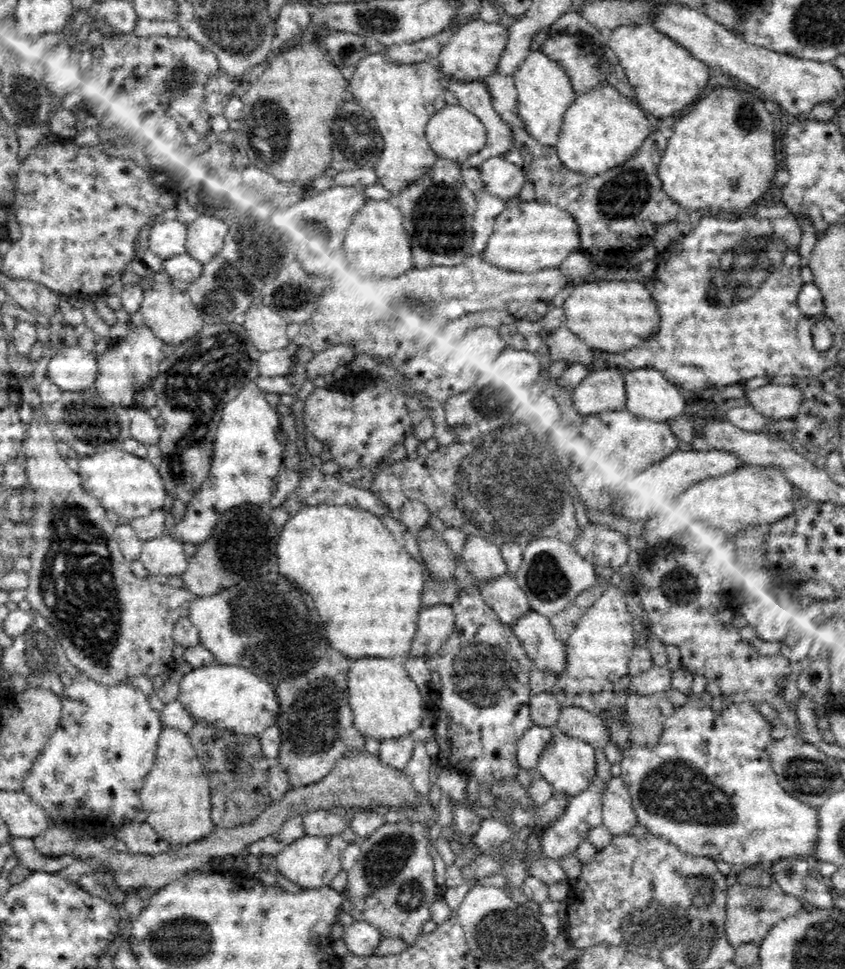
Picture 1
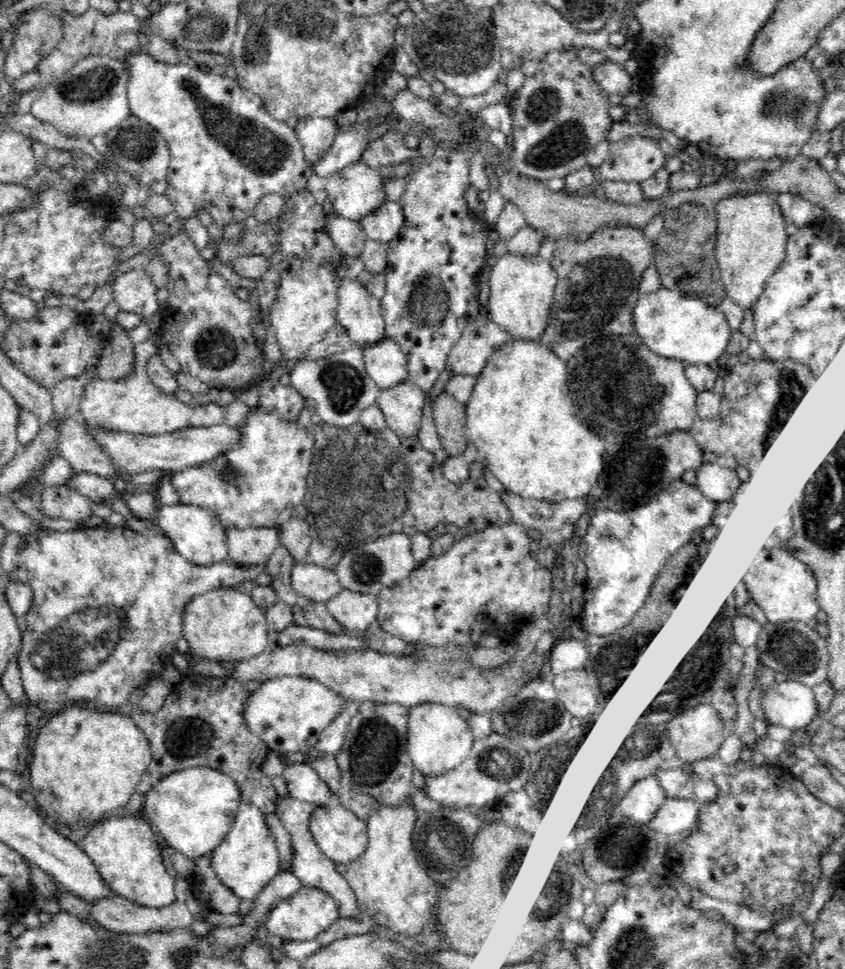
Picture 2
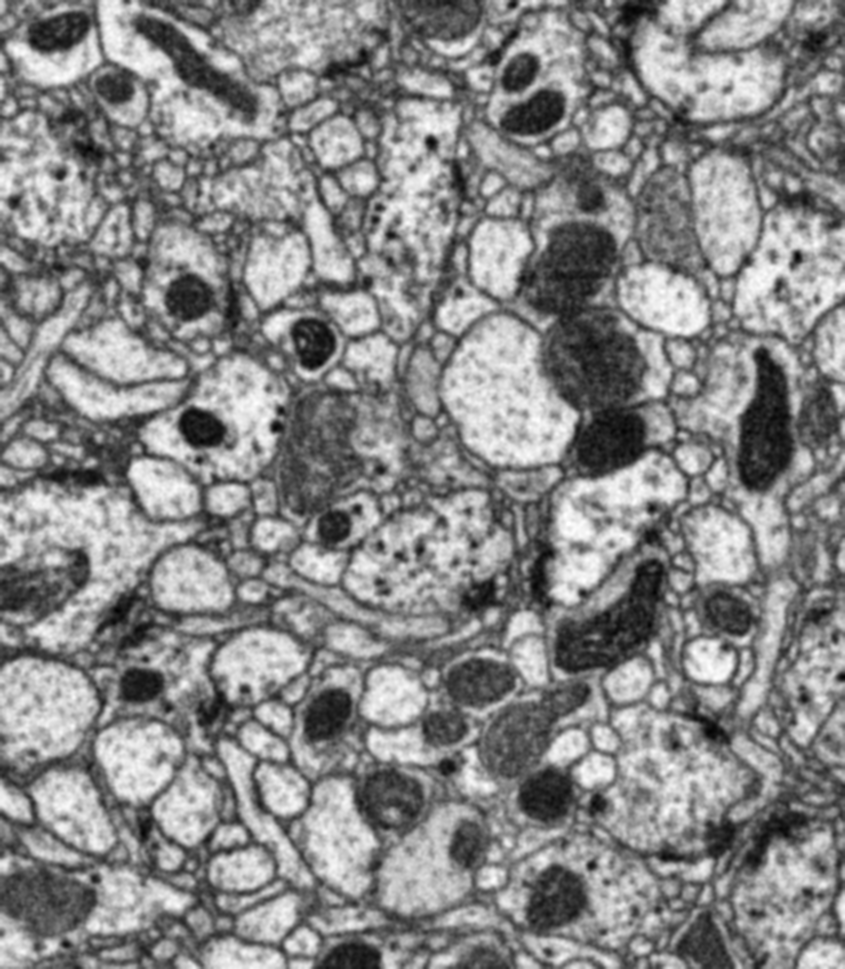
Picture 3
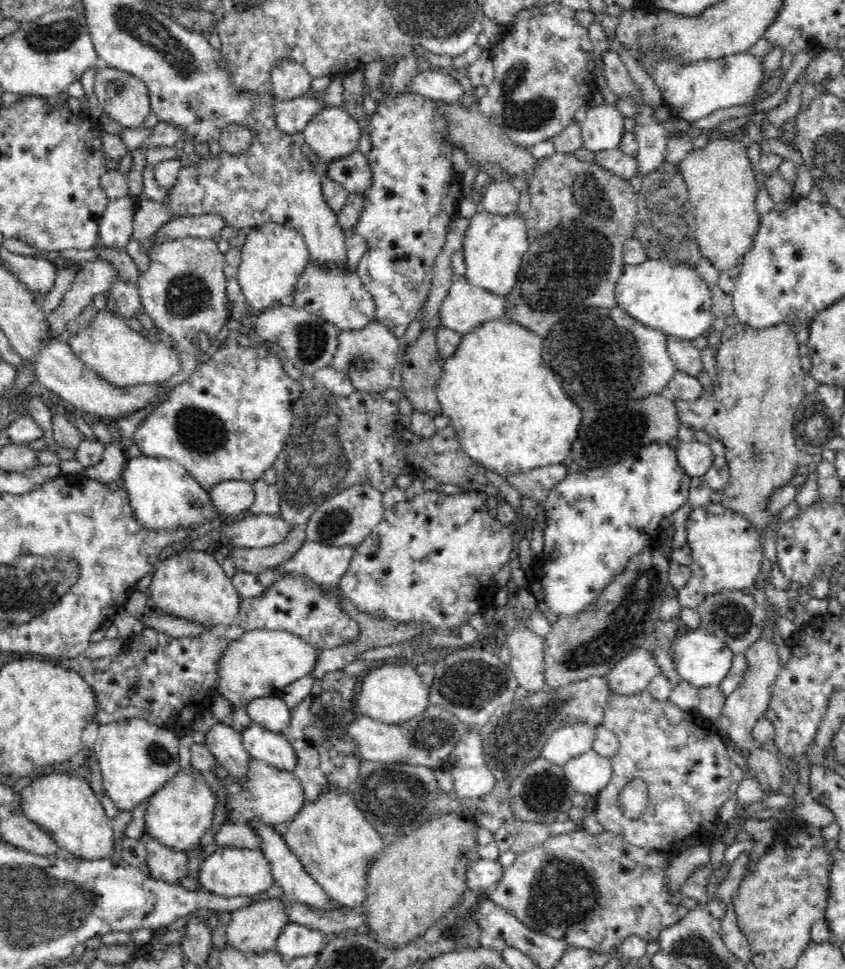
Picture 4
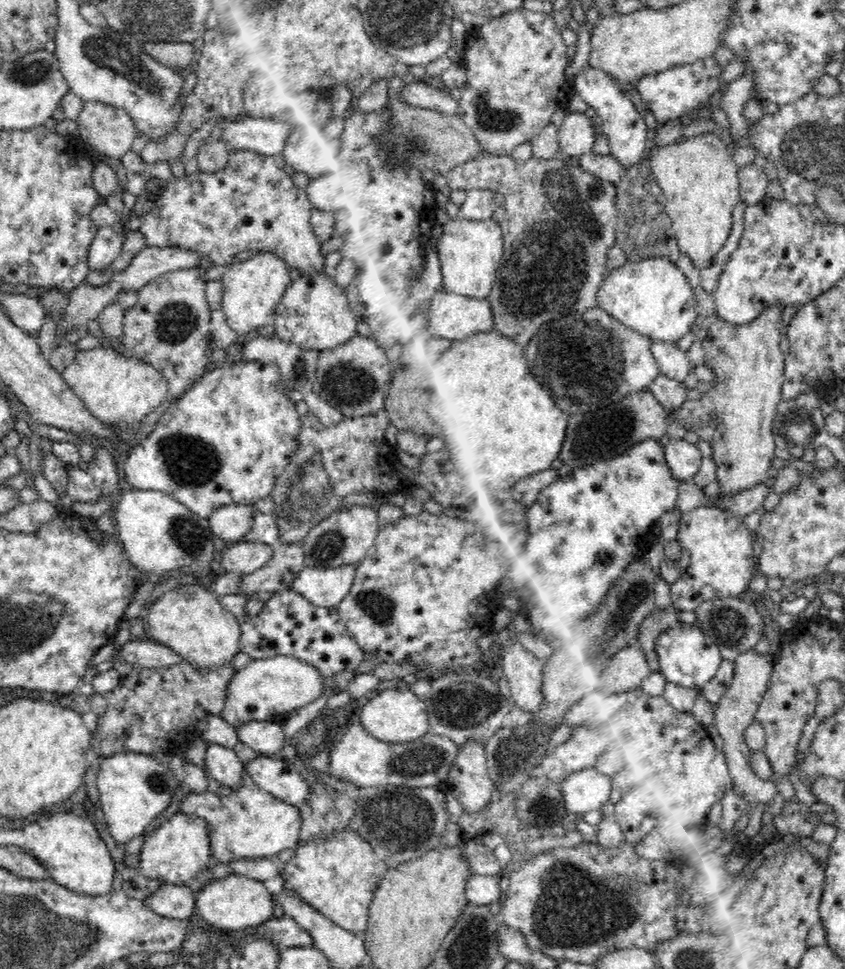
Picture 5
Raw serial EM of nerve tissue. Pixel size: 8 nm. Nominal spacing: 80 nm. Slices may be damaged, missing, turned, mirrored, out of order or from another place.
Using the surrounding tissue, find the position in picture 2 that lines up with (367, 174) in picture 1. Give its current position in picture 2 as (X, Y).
(437, 809)

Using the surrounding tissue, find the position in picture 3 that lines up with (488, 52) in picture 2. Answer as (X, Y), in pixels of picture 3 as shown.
(476, 16)

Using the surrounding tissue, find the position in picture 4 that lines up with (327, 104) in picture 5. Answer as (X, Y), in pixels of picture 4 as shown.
(352, 90)

